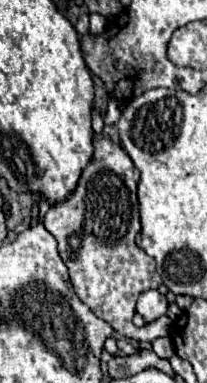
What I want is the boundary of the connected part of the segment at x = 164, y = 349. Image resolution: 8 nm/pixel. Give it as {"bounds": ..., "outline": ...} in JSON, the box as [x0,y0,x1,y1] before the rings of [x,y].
{"bounds":[152,337,175,360],"outline":[[[159,337],[152,342],[152,349],[157,356],[167,360],[170,360],[175,353],[173,347],[170,337]]]}

